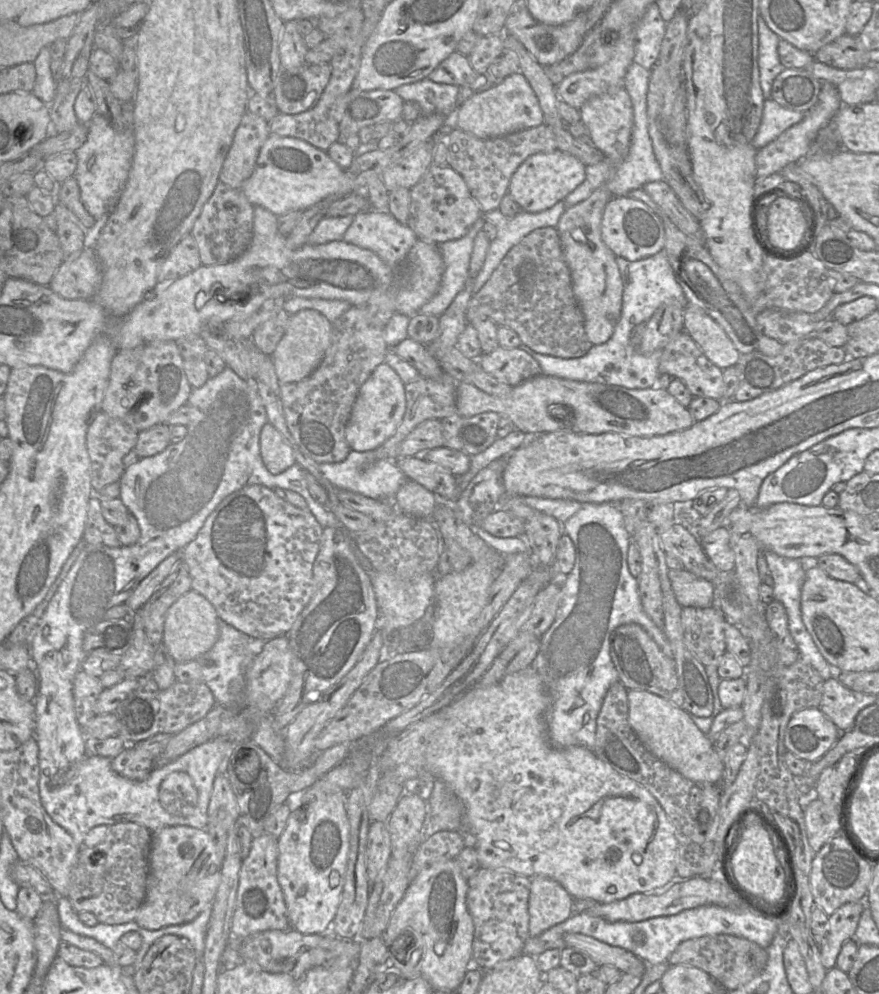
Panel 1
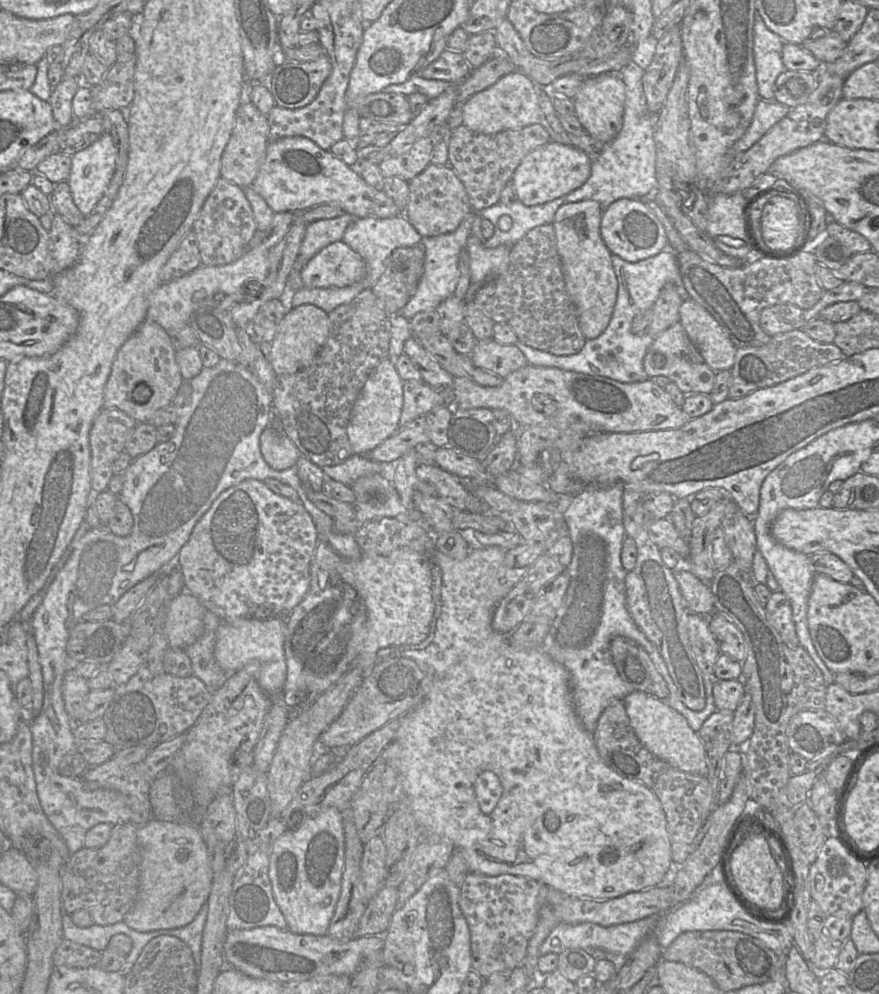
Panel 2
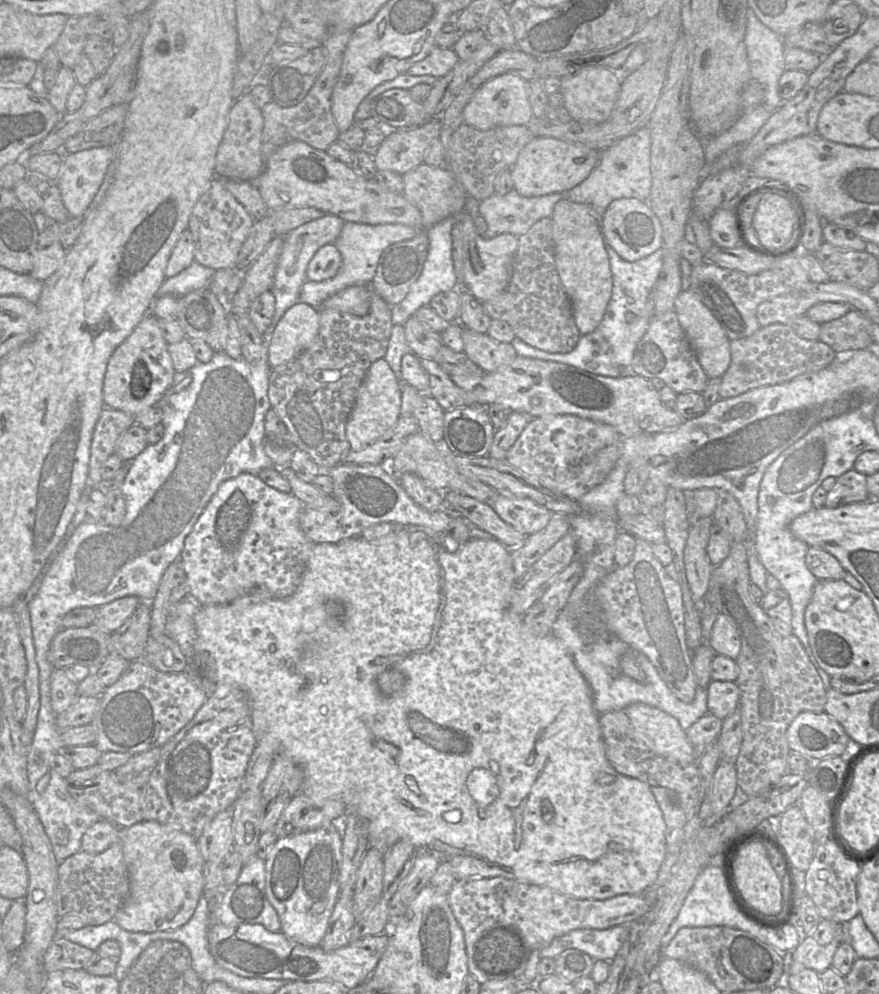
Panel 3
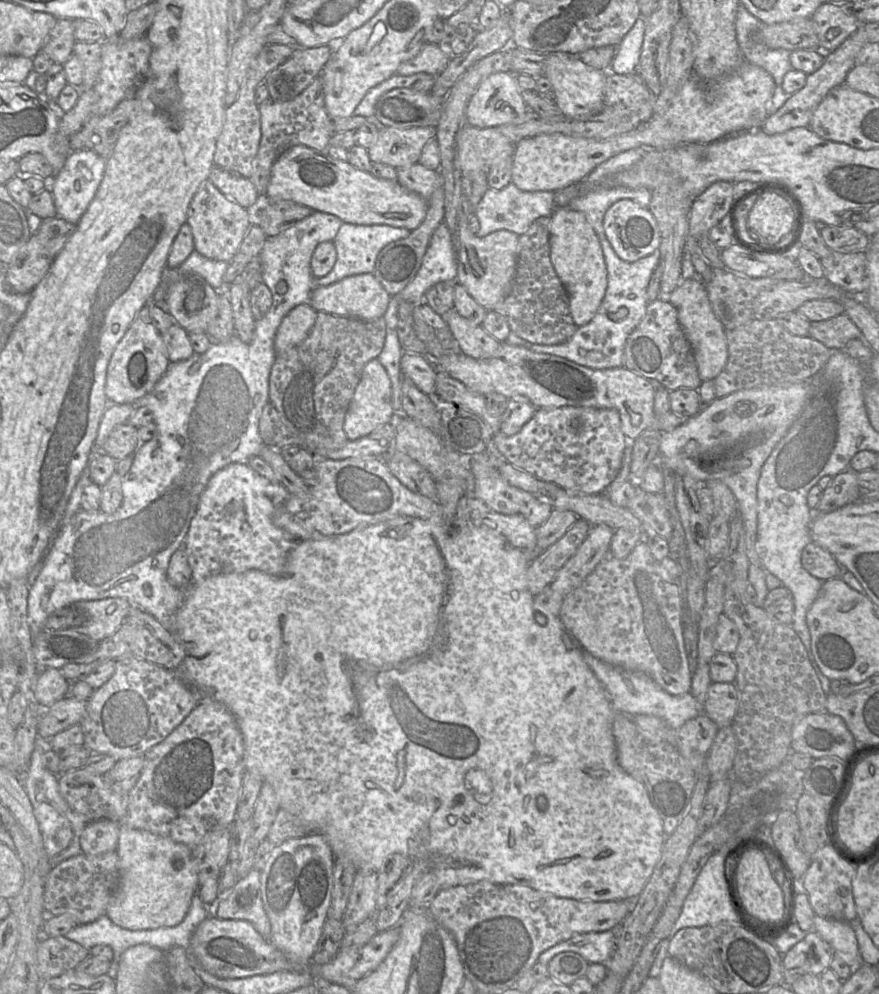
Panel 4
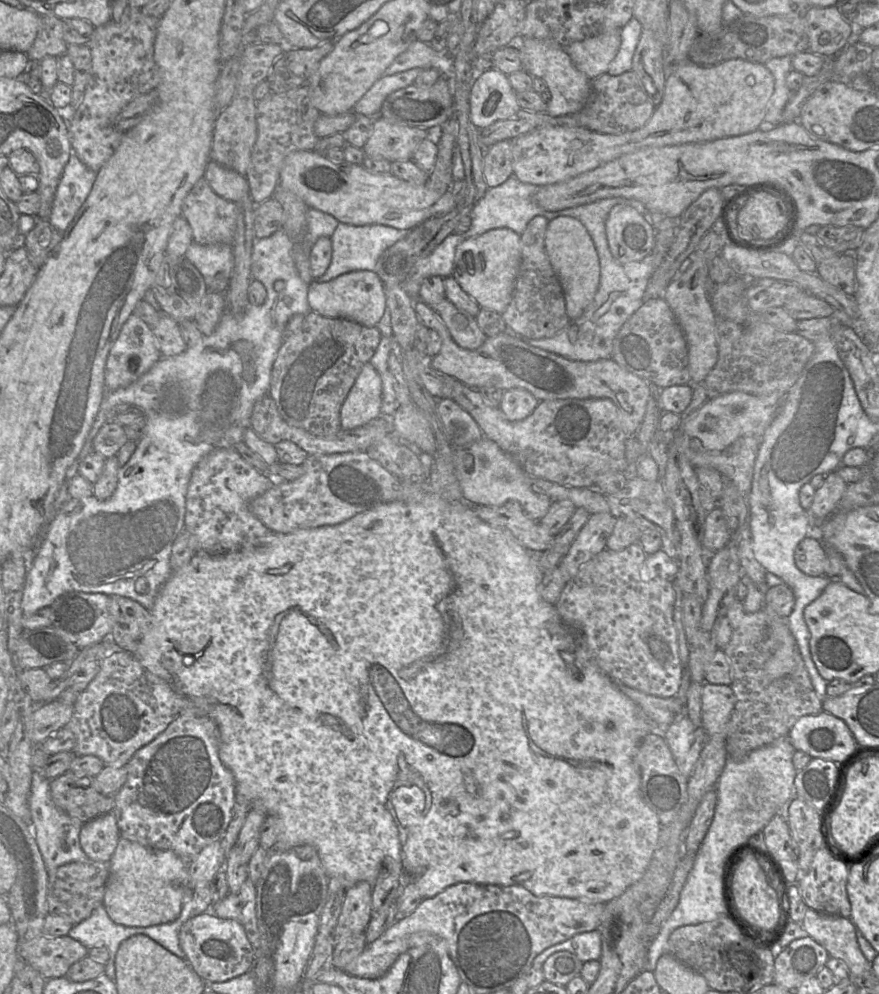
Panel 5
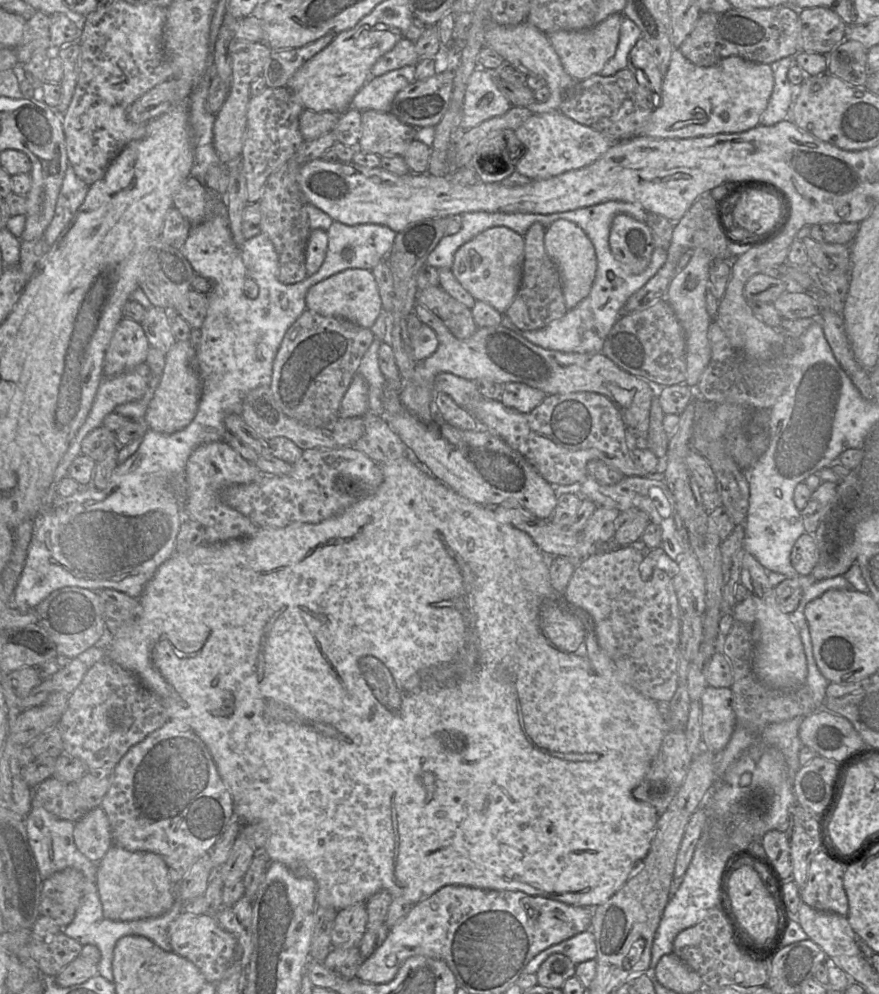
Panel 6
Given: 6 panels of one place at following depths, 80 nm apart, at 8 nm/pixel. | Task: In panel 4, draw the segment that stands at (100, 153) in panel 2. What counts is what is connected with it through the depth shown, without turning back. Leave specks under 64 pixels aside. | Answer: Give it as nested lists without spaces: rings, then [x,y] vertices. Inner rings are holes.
[[[93,150],[72,151],[59,173],[50,180],[57,216],[74,225],[78,223],[95,197],[103,179],[106,159]]]

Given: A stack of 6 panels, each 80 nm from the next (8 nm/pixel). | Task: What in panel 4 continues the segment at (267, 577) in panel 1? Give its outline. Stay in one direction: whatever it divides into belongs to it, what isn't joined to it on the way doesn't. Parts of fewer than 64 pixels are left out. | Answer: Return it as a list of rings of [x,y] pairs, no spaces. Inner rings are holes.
[[[231,463],[217,471],[200,496],[183,543],[192,584],[200,584],[213,575],[252,569],[280,575],[297,540],[274,524],[273,515],[290,495],[281,483],[269,481],[247,464]]]

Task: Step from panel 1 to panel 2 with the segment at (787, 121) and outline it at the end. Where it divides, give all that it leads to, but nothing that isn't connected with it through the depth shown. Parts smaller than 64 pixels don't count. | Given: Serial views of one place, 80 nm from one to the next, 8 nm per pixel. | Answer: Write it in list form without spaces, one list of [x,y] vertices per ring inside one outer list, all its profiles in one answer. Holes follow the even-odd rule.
[[[776,99],[762,100],[758,102],[752,122],[744,135],[735,142],[730,154],[731,159],[735,155],[739,155],[766,134],[777,122],[784,118],[790,110],[790,107],[779,103]]]

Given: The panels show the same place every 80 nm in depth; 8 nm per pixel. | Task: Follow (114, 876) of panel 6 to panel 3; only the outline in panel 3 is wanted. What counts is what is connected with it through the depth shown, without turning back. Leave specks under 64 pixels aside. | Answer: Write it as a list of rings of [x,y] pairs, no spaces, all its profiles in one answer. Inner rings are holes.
[[[142,821],[120,828],[130,894],[114,921],[131,932],[175,930],[192,917],[204,890],[203,860],[197,840],[191,835],[157,821]]]

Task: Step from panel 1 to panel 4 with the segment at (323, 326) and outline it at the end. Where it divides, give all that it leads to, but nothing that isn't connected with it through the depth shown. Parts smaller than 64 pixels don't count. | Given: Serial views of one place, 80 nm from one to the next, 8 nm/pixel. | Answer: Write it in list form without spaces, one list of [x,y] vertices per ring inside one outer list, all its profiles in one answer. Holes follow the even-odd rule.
[[[310,303],[293,308],[281,321],[274,339],[276,355],[301,343],[309,334],[317,318]]]

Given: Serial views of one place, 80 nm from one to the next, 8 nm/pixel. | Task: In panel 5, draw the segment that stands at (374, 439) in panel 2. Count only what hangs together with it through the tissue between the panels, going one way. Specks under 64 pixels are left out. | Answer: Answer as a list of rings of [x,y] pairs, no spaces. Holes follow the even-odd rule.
[[[370,362],[362,367],[340,410],[341,429],[351,430],[382,416],[382,380]]]

